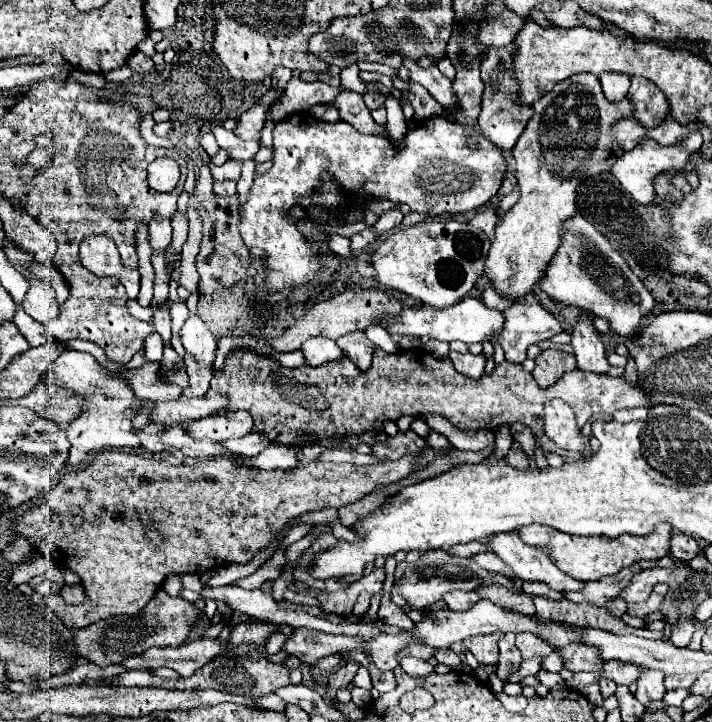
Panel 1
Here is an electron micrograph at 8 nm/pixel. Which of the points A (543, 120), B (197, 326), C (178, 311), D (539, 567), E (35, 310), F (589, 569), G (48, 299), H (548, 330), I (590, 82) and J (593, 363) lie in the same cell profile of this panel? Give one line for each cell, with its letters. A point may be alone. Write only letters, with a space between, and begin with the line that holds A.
A I
B
C
D
E G
F
H
J

